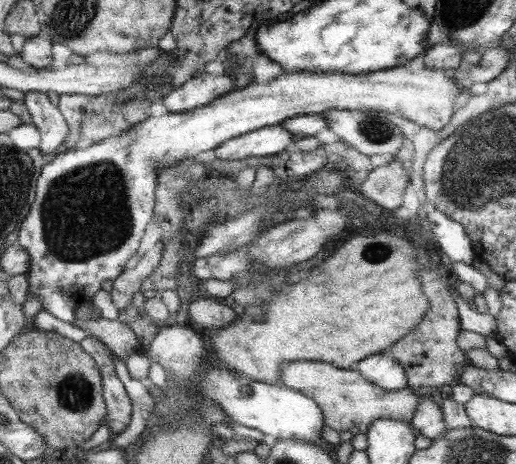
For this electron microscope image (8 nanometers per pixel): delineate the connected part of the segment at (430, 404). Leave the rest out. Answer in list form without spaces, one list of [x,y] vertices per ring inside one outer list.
[[[437,395],[422,398],[420,406],[413,414],[411,424],[421,432],[421,436],[431,438],[431,440],[440,438],[448,430],[445,414]]]

